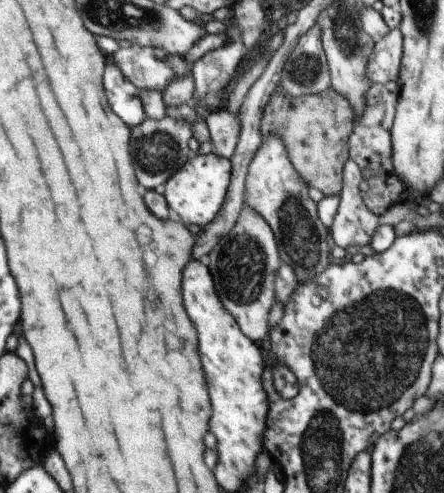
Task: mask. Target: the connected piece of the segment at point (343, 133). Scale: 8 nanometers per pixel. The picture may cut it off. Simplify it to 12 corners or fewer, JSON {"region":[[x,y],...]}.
{"region":[[332,88],[276,93],[261,136],[325,197],[341,193],[355,112]]}

